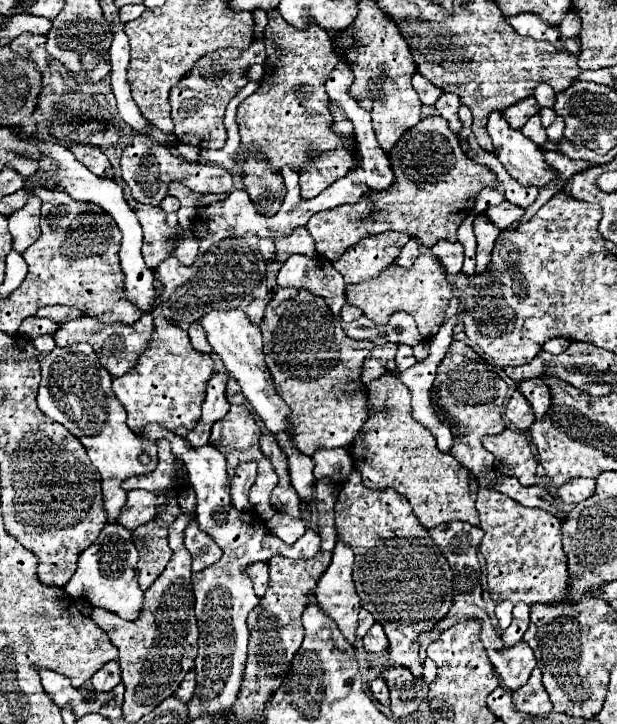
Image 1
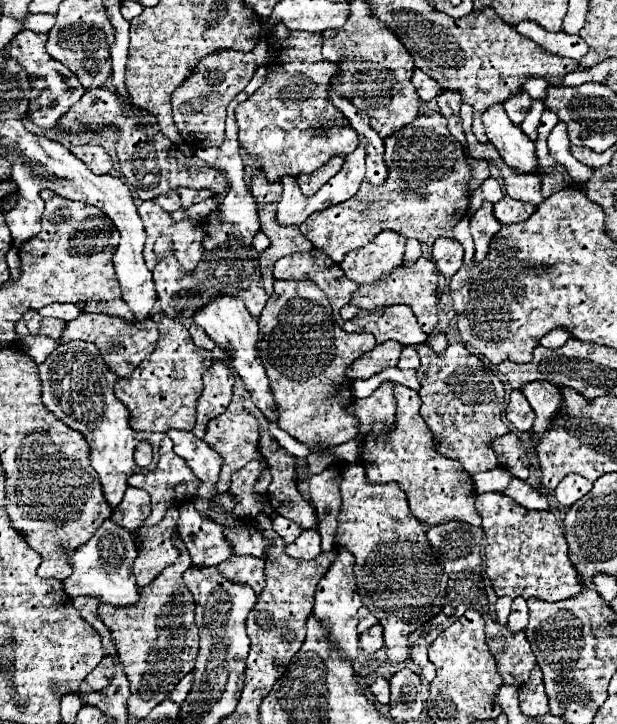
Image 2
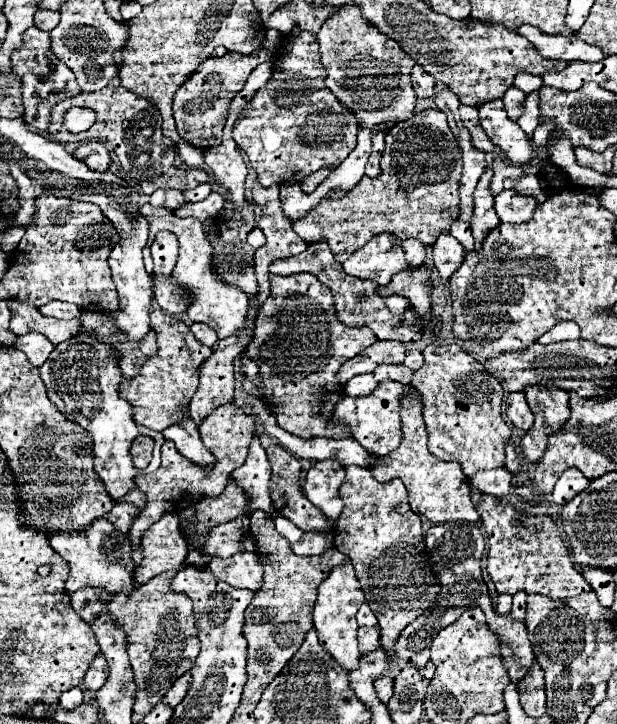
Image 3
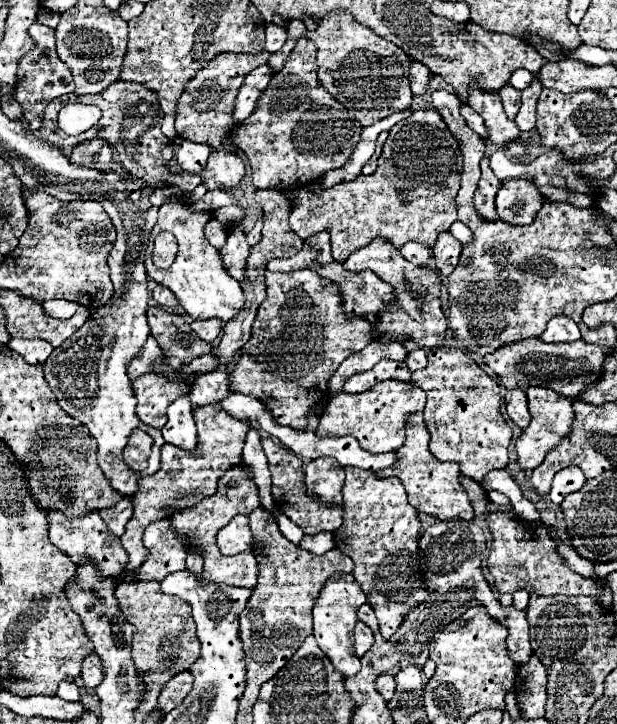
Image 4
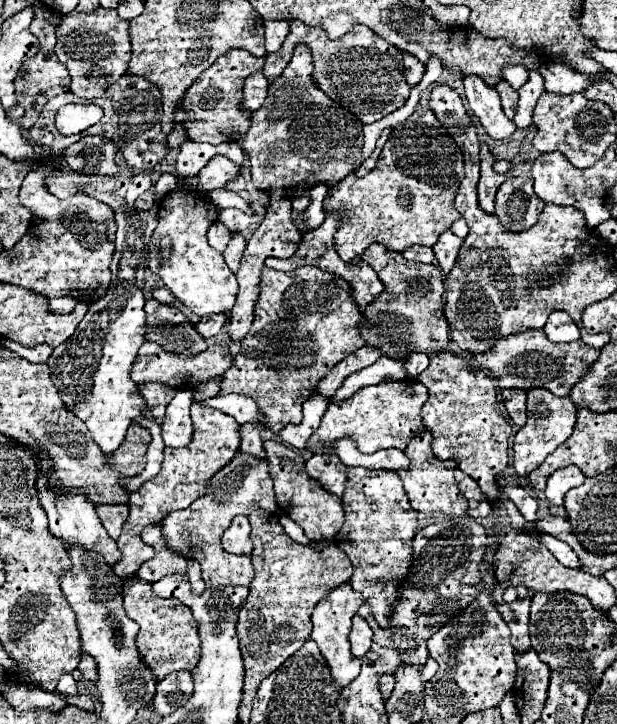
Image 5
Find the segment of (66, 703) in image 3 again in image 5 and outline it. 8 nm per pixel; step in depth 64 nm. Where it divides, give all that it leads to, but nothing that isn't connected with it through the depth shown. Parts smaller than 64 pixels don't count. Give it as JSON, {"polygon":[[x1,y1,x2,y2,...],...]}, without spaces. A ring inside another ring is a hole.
{"polygon":[[64,674,64,676,62,676,62,680,58,682,56,692,66,694,66,696,76,696,76,694,78,694,78,690,76,690,76,680,72,678,72,674]]}

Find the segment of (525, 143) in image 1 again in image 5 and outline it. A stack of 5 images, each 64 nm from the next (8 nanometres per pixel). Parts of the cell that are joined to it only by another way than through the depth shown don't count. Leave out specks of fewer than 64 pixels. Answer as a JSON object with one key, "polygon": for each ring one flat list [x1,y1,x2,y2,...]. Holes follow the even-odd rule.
{"polygon":[[466,76,466,100,492,140,510,138,516,132,516,124,502,112,496,88,486,86,478,76]]}

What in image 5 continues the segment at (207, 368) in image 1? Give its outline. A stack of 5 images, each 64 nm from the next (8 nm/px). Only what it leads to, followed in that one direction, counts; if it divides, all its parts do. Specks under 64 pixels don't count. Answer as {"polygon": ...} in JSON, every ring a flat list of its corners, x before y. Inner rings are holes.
{"polygon":[[148,300,144,310,148,324,146,340,152,340,164,350,184,356,194,356,208,348,206,340,198,336,196,328,178,308,160,304,156,300],[148,382,148,384,140,384,140,394,146,402,146,412,144,416,148,420,152,420,152,416,160,416,160,420,156,420,158,424,164,422,164,410,166,410,166,404,172,400,172,396,176,394,176,388,172,386,166,386,166,384,160,384,160,382]]}

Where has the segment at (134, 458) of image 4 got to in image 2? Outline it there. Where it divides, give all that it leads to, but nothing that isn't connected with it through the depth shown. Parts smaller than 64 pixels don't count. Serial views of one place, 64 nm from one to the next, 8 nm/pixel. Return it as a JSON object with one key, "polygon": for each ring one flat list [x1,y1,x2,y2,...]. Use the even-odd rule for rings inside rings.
{"polygon":[[140,442,136,448,136,464,150,466,150,462,152,462,152,448,148,442]]}

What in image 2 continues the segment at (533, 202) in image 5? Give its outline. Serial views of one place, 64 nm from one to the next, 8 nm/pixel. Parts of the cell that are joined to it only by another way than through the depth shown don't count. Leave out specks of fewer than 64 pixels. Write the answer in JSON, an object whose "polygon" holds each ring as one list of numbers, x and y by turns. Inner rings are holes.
{"polygon":[[504,196,496,206,494,206,494,216,500,224,516,224,516,222,524,222,530,218,530,214,534,212,532,204,524,204,518,200,512,200,510,196]]}

